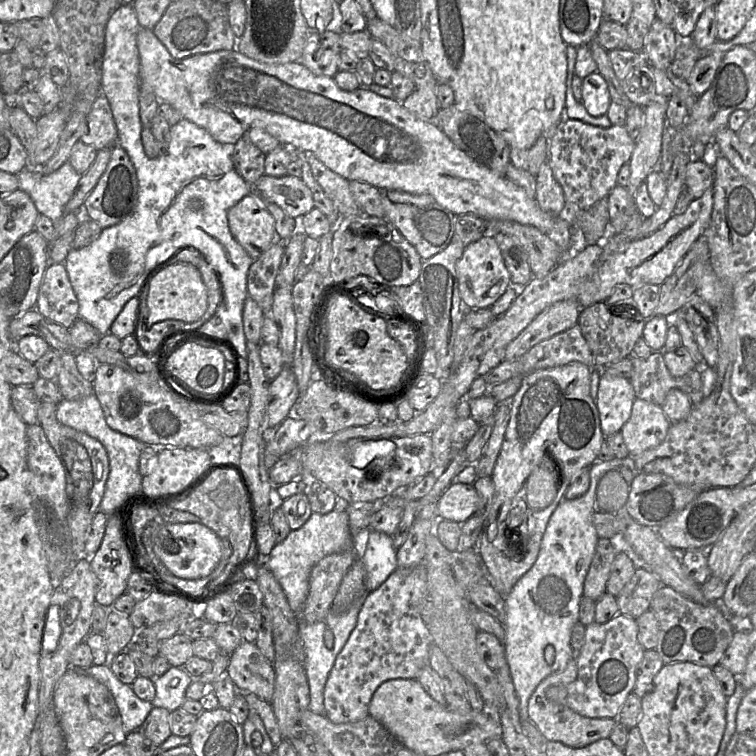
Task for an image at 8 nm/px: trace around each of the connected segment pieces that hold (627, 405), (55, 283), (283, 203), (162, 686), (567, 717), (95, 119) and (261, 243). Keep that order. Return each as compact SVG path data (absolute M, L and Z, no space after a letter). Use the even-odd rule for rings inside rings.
M601 371L595 404L605 437L621 430L631 415L635 399L630 380Z
M49 263L35 309L47 319L69 329L79 318L79 305L64 263Z
M264 174L252 186L295 219L300 219L315 207L311 190L299 176Z
M170 667L162 676L156 678L156 695L152 700L154 707L165 708L173 712L181 707L187 699L185 692L192 683L193 678L182 668ZM178 678L179 683L175 687L170 686L170 681Z
M571 658L566 667L543 679L535 688L528 702L528 715L547 741L559 741L573 748L582 748L603 738L608 738L617 719L589 718L547 697L547 689L554 685L567 685L577 678L577 659Z
M100 94L87 115L84 133L80 140L99 151L113 147L117 142L117 137L118 132L111 107L107 98Z
M249 193L229 209L228 224L234 238L253 259L278 239L273 216L255 194Z

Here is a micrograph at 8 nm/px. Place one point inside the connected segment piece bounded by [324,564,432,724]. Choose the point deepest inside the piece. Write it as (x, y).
(390, 640)

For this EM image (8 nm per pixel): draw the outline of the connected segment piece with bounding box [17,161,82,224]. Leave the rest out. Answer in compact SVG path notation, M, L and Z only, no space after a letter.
M68 161L56 171L45 174L39 168L25 168L17 174L18 189L26 192L33 200L37 211L56 224L64 215L65 205L72 198L82 177Z

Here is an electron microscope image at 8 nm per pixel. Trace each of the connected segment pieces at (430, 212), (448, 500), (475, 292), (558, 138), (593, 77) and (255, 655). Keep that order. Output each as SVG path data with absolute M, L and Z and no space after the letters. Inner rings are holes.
M381 190L385 219L411 243L422 260L427 260L450 243L455 233L456 215L438 204L428 194L411 194L400 190Z
M454 481L437 501L439 519L463 524L480 510L480 498L473 484Z
M485 234L468 244L456 263L459 293L465 309L490 308L511 285L500 248L493 235Z
M564 118L549 135L548 162L563 189L569 208L588 209L606 198L617 185L617 175L635 147L624 125L601 128L577 119Z
M598 71L582 79L582 103L590 115L607 114L611 101L607 82Z
M242 641L230 654L226 670L239 693L253 693L271 702L275 688L275 670L255 643Z

